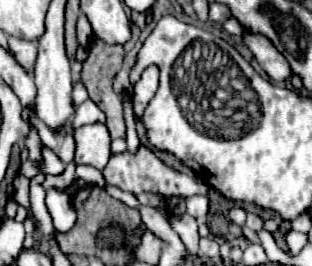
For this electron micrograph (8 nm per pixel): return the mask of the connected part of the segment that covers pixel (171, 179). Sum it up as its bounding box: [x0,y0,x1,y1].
[102,145,210,199]

